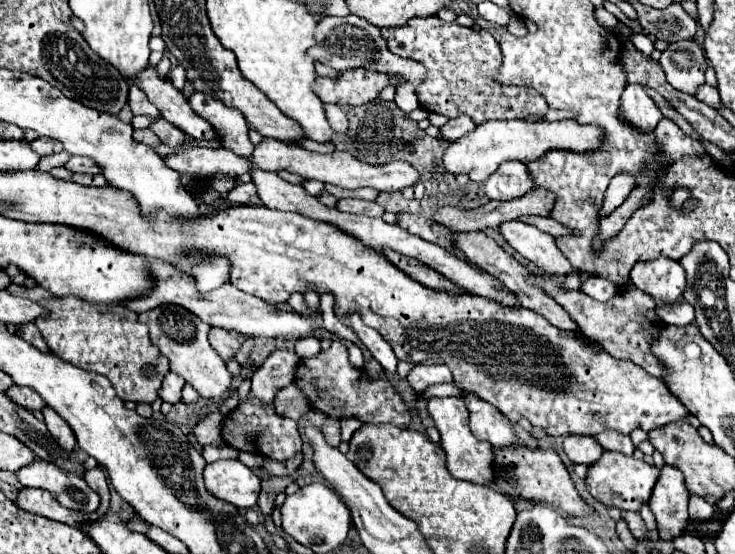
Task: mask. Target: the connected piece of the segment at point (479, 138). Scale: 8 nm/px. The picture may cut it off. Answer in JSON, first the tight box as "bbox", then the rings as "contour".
{"bbox":[443,121,603,183],"contour":[[[487,121],[479,125],[475,131],[465,135],[463,139],[451,143],[443,155],[443,165],[449,173],[469,175],[471,181],[483,183],[503,161],[521,161],[531,163],[541,153],[549,153],[551,149],[571,149],[573,153],[591,153],[603,145],[603,131],[597,125],[579,125],[577,121]]]}

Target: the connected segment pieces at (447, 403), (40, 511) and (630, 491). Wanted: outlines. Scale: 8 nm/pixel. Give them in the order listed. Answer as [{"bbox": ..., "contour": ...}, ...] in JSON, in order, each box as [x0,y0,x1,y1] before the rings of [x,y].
[{"bbox":[429,397,493,485],"contour":[[[435,397],[429,401],[429,413],[441,433],[441,447],[447,455],[447,469],[453,473],[453,477],[477,485],[491,483],[493,477],[493,445],[487,445],[485,441],[479,441],[471,429],[469,429],[469,415],[465,401],[461,397]]]},{"bbox":[15,487,87,527],"contour":[[[23,487],[19,491],[15,503],[29,513],[67,523],[71,527],[79,527],[83,523],[83,519],[87,517],[87,513],[77,513],[77,511],[71,511],[71,509],[63,507],[59,501],[55,501],[55,497],[51,497],[51,493],[47,493],[43,489]]]},{"bbox":[587,451,659,511],"contour":[[[605,451],[595,465],[589,465],[587,469],[587,489],[589,493],[603,505],[607,507],[617,507],[621,511],[639,511],[643,503],[649,501],[651,491],[657,483],[659,469],[647,465],[645,461],[639,461],[635,457],[615,453],[615,451]]]}]

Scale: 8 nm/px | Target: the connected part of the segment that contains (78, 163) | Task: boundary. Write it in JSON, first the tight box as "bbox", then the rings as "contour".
{"bbox":[65,157,101,175],"contour":[[[71,157],[65,167],[67,167],[69,171],[77,171],[77,173],[89,173],[89,175],[101,173],[99,165],[95,165],[95,161],[91,161],[91,159],[87,159],[87,157]]]}

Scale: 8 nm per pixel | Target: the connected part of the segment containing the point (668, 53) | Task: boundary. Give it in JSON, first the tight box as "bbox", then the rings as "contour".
{"bbox":[659,39,707,95],"contour":[[[693,39],[671,43],[661,53],[659,63],[665,71],[669,85],[673,85],[681,93],[695,95],[697,89],[705,85],[707,57]]]}

